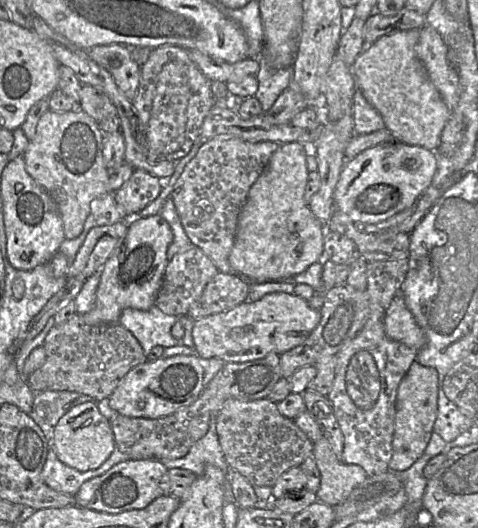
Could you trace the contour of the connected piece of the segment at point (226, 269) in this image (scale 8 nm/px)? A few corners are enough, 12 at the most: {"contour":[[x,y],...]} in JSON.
{"contour":[[230,134],[199,148],[171,198],[220,272],[238,216],[279,147]]}

